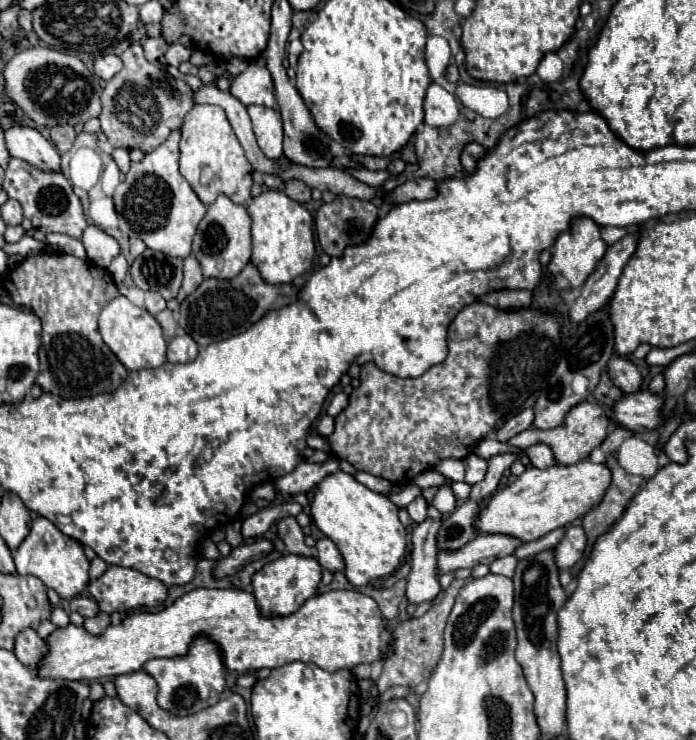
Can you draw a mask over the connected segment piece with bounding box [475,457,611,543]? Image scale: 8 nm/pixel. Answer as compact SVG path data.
M589 457L573 465L551 465L547 469L527 467L507 489L493 493L481 509L475 527L481 533L513 535L525 543L535 541L557 527L583 517L605 495L611 483L611 471L605 463L593 463Z

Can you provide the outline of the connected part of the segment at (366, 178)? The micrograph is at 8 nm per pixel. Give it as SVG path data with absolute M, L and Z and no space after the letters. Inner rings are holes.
M361 169L361 171L359 171L359 177L361 177L361 181L367 183L367 185L381 187L391 175L389 175L389 171L369 171L369 169Z

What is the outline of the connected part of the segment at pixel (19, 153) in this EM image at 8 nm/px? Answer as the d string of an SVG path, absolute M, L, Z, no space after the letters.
M13 125L5 131L5 143L11 157L33 163L41 171L61 171L59 151L37 129Z

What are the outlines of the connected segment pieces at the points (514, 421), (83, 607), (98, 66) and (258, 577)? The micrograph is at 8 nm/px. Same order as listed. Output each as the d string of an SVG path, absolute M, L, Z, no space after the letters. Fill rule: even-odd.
M525 409L519 415L511 417L499 431L497 431L497 441L507 443L511 437L515 437L517 433L529 429L533 425L533 409Z
M75 597L69 603L71 603L71 611L81 613L83 617L93 617L99 611L99 605L93 599L89 599L89 597Z
M107 53L107 55L101 55L95 59L93 63L93 73L103 79L103 81L109 81L113 75L117 75L119 71L123 69L123 61L115 55L115 53Z
M285 555L277 561L267 563L261 571L253 575L253 595L257 599L259 613L263 617L285 617L297 611L309 597L317 593L321 581L321 565L313 557Z

